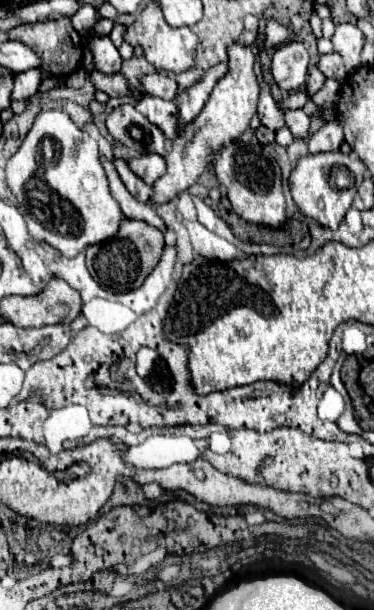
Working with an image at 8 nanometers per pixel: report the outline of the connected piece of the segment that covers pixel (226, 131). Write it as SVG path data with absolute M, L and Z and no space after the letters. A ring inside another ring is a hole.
M259 32L253 46L247 46L247 44L241 44L239 40L235 40L227 48L227 56L229 56L227 74L215 84L211 96L209 96L209 102L205 104L201 114L193 122L189 122L183 136L179 136L179 140L175 140L171 152L167 154L165 176L161 176L153 184L151 204L169 202L179 192L193 186L195 180L209 166L211 152L221 148L223 144L229 144L231 140L239 138L249 128L249 122L257 110L257 100L259 100L259 82L255 76L255 60L257 60L257 52L263 50L263 44L265 44L265 34Z

